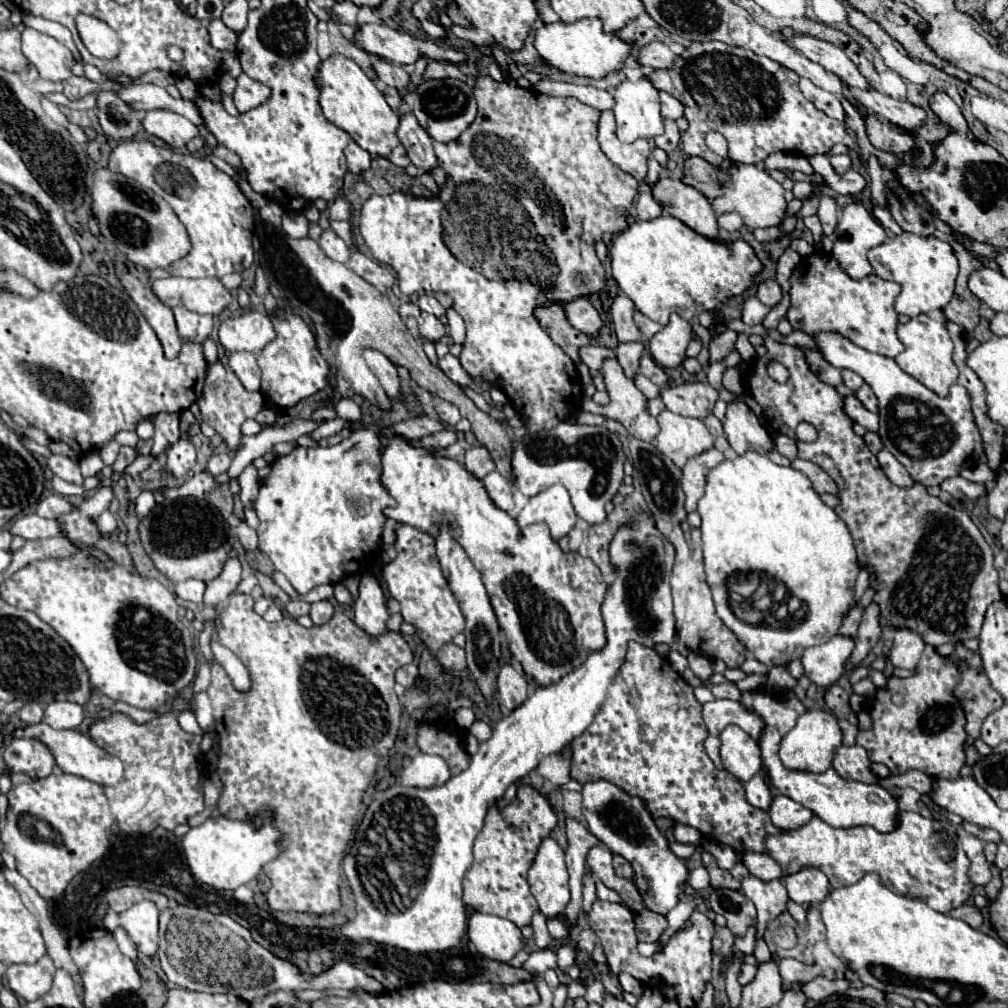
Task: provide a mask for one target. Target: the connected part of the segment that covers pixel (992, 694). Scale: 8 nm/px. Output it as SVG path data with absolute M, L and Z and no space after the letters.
M964 663L962 669L962 683L954 689L960 697L962 707L966 711L966 733L972 739L980 739L982 721L996 709L1002 707L1004 699L992 689L988 677L984 673L976 673L968 669Z

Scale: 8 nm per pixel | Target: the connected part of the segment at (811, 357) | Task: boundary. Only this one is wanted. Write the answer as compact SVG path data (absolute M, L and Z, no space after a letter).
M804 349L806 351L806 359L810 363L810 369L814 373L818 373L818 377L828 383L828 385L842 385L842 369L834 369L828 361L822 361L822 353L818 353L818 349Z

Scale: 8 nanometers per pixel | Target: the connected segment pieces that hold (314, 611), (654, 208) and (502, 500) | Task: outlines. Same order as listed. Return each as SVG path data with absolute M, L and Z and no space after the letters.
M316 601L316 603L312 603L310 619L314 621L314 625L326 625L332 615L334 615L334 607L332 607L330 601Z
M642 191L636 199L636 213L642 221L648 221L648 219L656 219L662 215L662 207L658 205L658 201L654 201L652 193L648 191Z
M492 471L488 473L482 483L486 485L486 491L490 495L490 499L504 511L508 513L514 513L514 499L512 499L512 485L498 473L498 471Z

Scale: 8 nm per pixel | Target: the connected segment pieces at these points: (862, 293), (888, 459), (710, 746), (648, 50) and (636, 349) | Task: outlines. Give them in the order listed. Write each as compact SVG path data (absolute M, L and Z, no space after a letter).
M812 253L792 271L790 309L786 317L794 329L802 329L808 335L834 329L834 333L842 333L842 337L866 351L896 357L904 345L896 335L898 313L894 311L894 297L898 297L898 285L894 281L880 279L876 273L854 281L832 255Z
M882 449L878 453L878 461L880 461L880 467L884 469L886 477L892 483L896 483L898 487L910 487L910 485L914 485L914 479L910 477L910 473L906 473L906 469L902 469L902 463L888 449Z
M708 735L706 741L704 741L704 747L706 747L706 753L710 755L710 759L714 761L714 765L716 765L718 769L722 769L722 761L720 761L720 753L718 753L718 749L720 749L720 741L718 741L718 737Z
M662 41L648 43L638 55L638 63L648 69L670 69L670 65L674 65L674 61L676 61L676 55Z
M626 341L626 343L620 343L616 347L616 355L618 355L618 363L622 365L624 373L632 379L634 373L638 371L638 361L640 361L640 355L644 351L644 341Z

